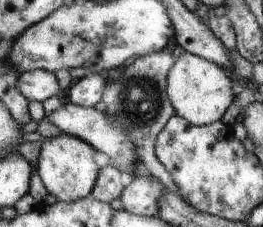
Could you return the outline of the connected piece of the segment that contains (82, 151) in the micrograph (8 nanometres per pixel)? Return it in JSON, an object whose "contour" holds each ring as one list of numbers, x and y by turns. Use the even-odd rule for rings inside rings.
{"contour":[[60,133,42,141,40,154,35,166,44,183,44,188,57,201,74,202,89,196,98,178,100,166,94,160,95,149,74,135]]}

